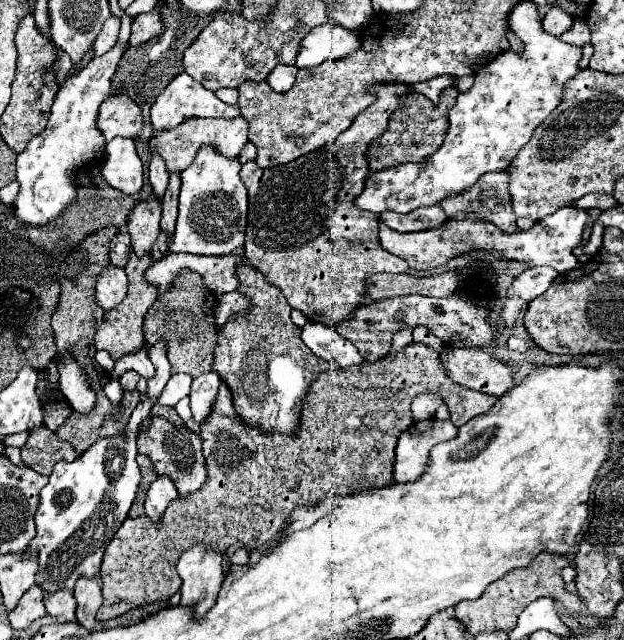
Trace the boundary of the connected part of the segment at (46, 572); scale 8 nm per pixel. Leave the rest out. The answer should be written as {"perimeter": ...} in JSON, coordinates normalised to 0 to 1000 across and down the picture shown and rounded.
{"perimeter":[[[256,533],[250,539],[237,539],[237,555],[250,573],[250,586],[234,595],[234,614],[228,614],[228,623],[218,633],[218,639],[212,642],[208,658],[199,667],[196,680],[183,680],[183,683],[154,689],[141,705],[135,705],[115,723],[109,723],[109,720],[90,723],[87,736],[80,742],[80,755],[64,767],[64,786],[61,786],[61,798],[58,798],[58,839],[48,845],[45,858],[61,861],[64,886],[58,895],[58,911],[77,927],[99,920],[99,917],[119,920],[119,911],[128,898],[154,902],[160,895],[160,877],[163,877],[167,858],[176,848],[176,842],[183,839],[183,833],[189,830],[189,823],[196,820],[196,814],[205,808],[205,798],[218,780],[218,767],[224,758],[224,733],[218,723],[218,711],[221,711],[218,667],[224,667],[224,661],[231,661],[231,655],[240,655],[240,639],[253,627],[266,595],[272,592],[272,567],[266,561],[263,533]]]}

